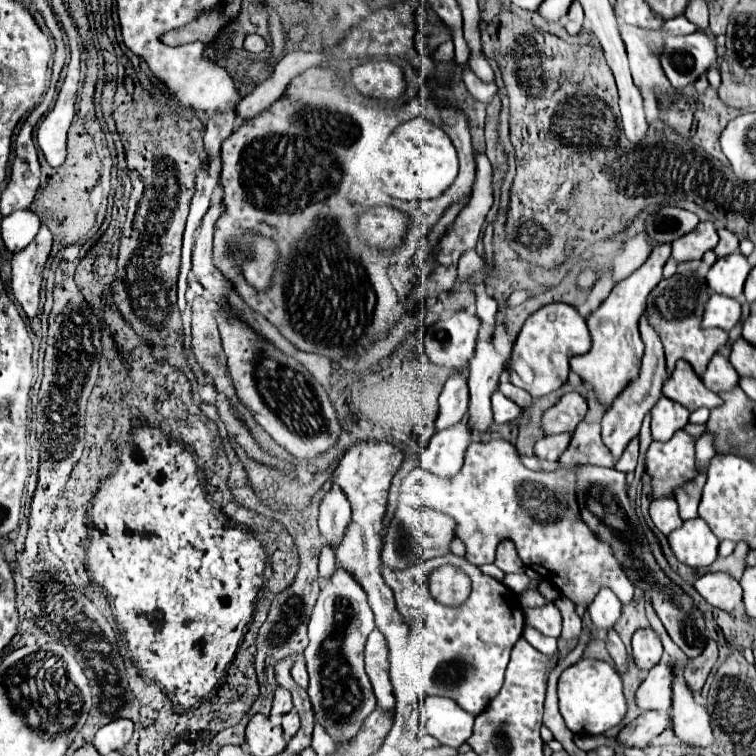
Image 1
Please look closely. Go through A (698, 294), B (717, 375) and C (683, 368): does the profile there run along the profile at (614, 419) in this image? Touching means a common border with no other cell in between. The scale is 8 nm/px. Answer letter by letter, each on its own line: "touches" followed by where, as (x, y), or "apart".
A: touches (659, 340)
B: apart
C: touches (664, 384)

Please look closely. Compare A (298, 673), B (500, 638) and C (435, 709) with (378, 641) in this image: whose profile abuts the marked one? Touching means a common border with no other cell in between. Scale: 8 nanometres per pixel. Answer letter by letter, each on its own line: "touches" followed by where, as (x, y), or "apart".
A: apart
B: touches (388, 669)
C: apart

